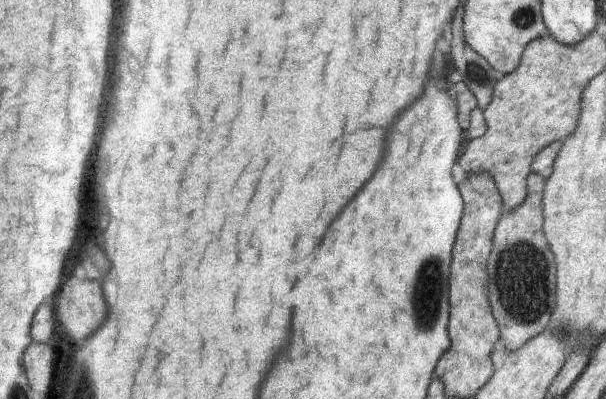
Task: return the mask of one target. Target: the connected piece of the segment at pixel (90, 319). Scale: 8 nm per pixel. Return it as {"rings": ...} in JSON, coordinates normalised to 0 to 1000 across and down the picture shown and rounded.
{"rings":[[[117,692],[92,749],[91,789],[99,815],[106,812],[109,840],[129,867],[139,865],[175,789],[165,709]]]}

